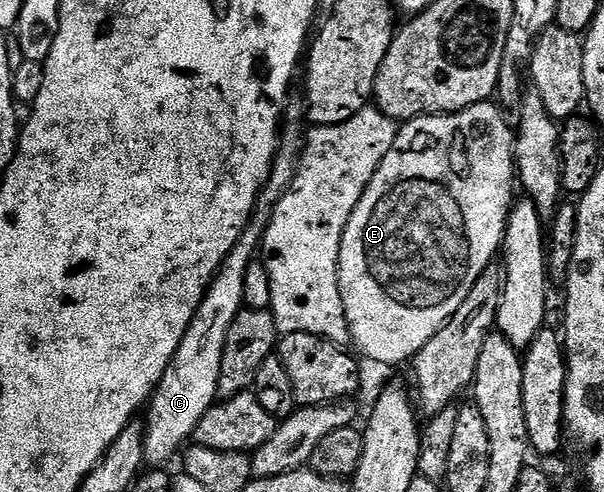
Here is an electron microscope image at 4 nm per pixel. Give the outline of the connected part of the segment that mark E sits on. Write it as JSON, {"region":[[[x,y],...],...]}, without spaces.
{"region":[[[497,102],[477,103],[468,109],[452,115],[422,115],[418,119],[403,122],[398,128],[398,136],[388,149],[380,169],[366,186],[366,192],[360,197],[348,225],[344,229],[344,237],[340,245],[338,258],[338,284],[340,297],[344,301],[344,313],[350,326],[350,337],[353,346],[358,346],[374,363],[402,363],[413,360],[424,345],[432,337],[436,337],[439,329],[454,316],[456,309],[464,305],[464,297],[472,293],[472,285],[486,272],[487,267],[495,262],[494,254],[499,254],[502,240],[506,233],[506,218],[516,202],[516,164],[514,162],[515,132],[506,124],[503,108]]]}

